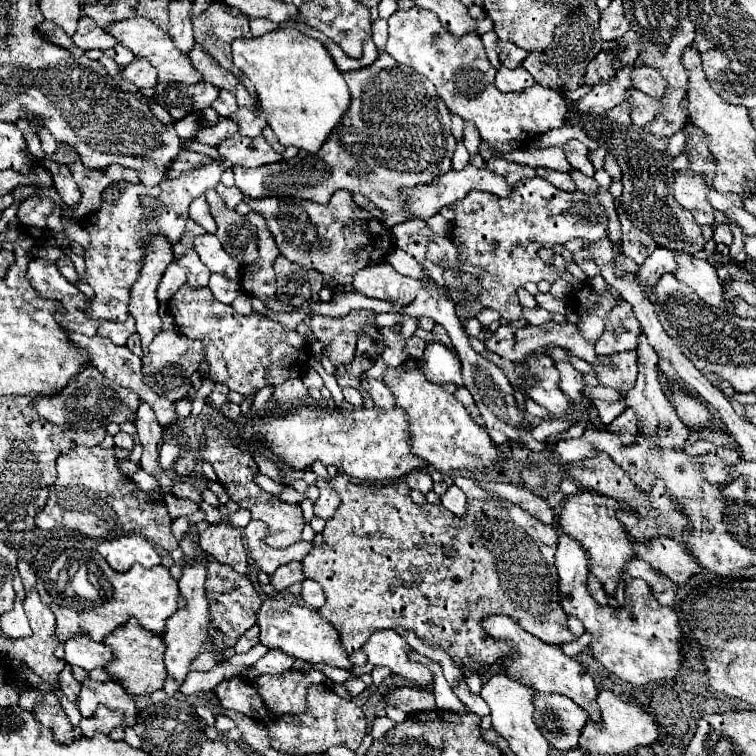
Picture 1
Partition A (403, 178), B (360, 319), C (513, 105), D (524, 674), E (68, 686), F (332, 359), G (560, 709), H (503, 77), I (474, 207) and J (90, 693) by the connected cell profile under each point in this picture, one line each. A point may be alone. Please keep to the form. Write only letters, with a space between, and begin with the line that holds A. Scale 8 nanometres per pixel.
A
B F
C
D
E
G
H
I
J

